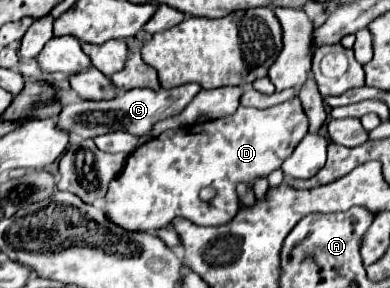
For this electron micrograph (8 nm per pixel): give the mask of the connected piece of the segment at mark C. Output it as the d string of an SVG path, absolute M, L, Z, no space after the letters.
M183 84L177 88L153 92L151 88L133 88L127 92L119 92L111 100L81 100L75 104L63 106L63 110L57 116L57 126L61 130L67 130L69 134L81 136L81 138L95 138L99 134L107 134L111 130L125 130L133 136L145 136L153 130L153 126L165 118L177 116L183 112L183 108L201 92L199 84Z

